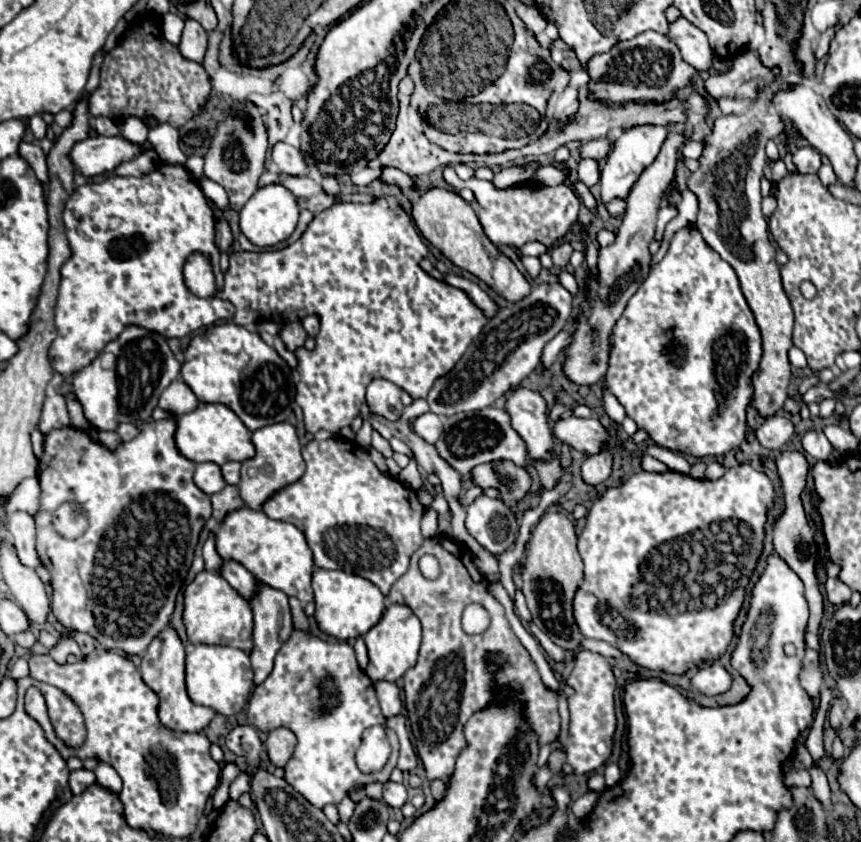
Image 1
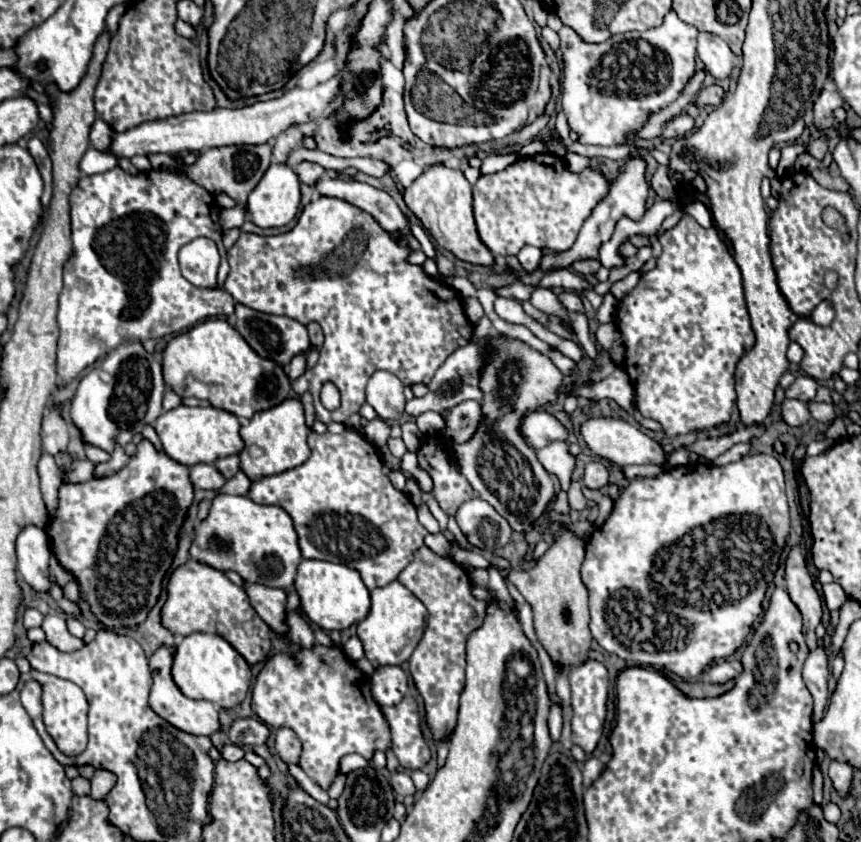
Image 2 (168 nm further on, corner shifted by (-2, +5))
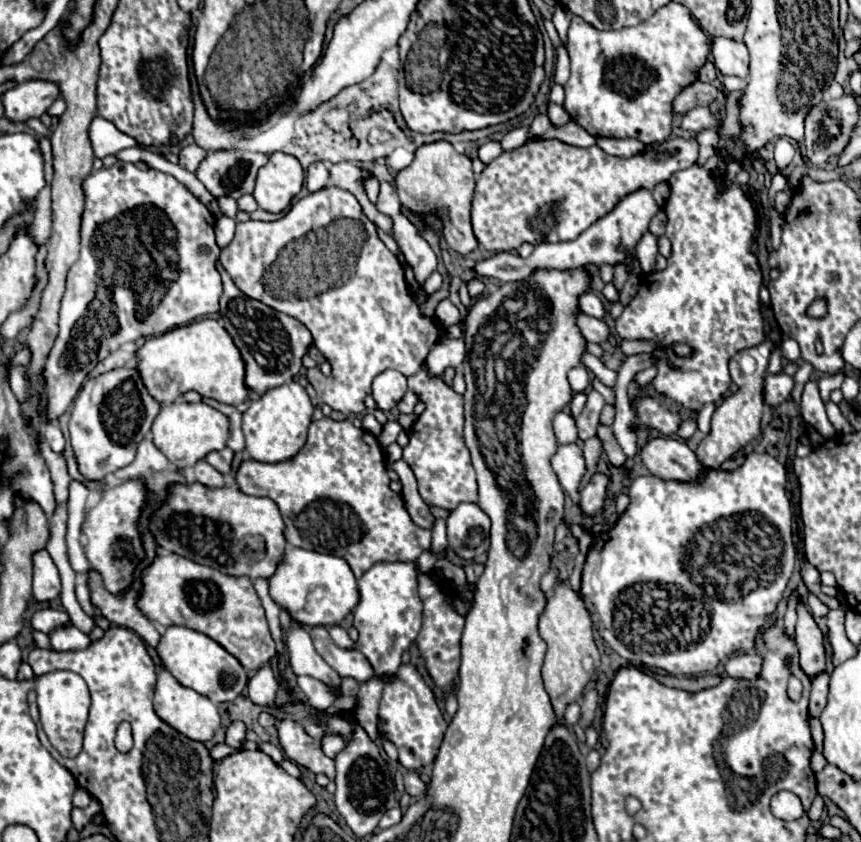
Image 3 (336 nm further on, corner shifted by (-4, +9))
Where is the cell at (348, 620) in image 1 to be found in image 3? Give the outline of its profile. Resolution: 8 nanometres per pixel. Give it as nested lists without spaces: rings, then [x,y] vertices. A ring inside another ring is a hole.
[[[291,546],[285,550],[283,564],[279,564],[269,580],[269,594],[303,626],[335,626],[353,612],[361,600],[357,580],[343,558]]]

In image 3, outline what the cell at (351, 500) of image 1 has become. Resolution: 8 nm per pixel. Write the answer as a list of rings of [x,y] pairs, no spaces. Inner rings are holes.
[[[331,418],[311,422],[307,444],[295,458],[279,464],[245,460],[237,472],[237,484],[241,492],[259,498],[271,498],[279,506],[287,526],[285,538],[289,546],[339,556],[347,560],[355,578],[361,578],[371,566],[379,562],[413,562],[423,554],[423,550],[431,546],[431,532],[419,528],[411,520],[401,494],[395,494],[389,488],[389,482],[387,460],[379,440],[363,428],[355,428],[349,420],[335,422]]]

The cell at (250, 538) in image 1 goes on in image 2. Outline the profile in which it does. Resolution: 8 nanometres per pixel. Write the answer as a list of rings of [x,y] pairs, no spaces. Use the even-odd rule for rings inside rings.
[[[217,494],[205,520],[193,528],[191,558],[221,572],[237,572],[247,582],[291,588],[301,558],[297,532],[289,514],[277,506],[261,506],[247,496]]]

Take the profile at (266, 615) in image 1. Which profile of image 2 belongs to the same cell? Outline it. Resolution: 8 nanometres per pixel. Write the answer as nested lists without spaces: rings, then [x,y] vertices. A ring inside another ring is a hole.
[[[297,612],[287,614],[287,622],[289,622],[289,638],[293,638],[295,642],[305,642],[305,648],[313,648],[315,646],[313,630],[301,618],[301,614],[297,614]]]

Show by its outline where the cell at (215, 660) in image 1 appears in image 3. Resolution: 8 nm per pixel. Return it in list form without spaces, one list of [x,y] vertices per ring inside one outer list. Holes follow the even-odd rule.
[[[171,626],[163,634],[157,650],[161,654],[163,666],[175,676],[179,684],[207,696],[215,704],[235,700],[247,686],[247,672],[243,670],[241,662],[233,654],[229,654],[221,644],[197,630],[185,626]]]

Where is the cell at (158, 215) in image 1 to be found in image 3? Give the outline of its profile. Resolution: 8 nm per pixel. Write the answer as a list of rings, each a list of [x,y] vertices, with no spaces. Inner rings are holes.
[[[117,160],[117,162],[115,162],[115,164],[113,164],[113,166],[111,166],[111,168],[105,168],[105,166],[103,166],[103,168],[101,168],[101,170],[97,170],[97,172],[91,172],[91,174],[89,174],[89,176],[87,176],[87,178],[85,178],[85,180],[83,180],[83,194],[85,194],[85,208],[83,208],[83,216],[81,216],[81,256],[79,256],[79,260],[77,260],[77,262],[75,262],[75,264],[73,264],[73,266],[71,266],[71,270],[69,270],[69,274],[67,274],[67,290],[65,290],[65,296],[63,296],[63,300],[61,300],[61,312],[59,312],[59,336],[57,336],[57,340],[55,340],[55,346],[53,346],[53,350],[51,350],[51,354],[49,354],[49,358],[47,358],[47,364],[45,364],[45,370],[43,370],[43,374],[45,374],[45,380],[47,380],[47,388],[45,388],[45,392],[47,392],[47,416],[49,416],[49,420],[53,420],[53,418],[59,418],[59,416],[61,416],[61,414],[63,414],[63,412],[65,412],[65,410],[67,410],[67,406],[69,406],[69,404],[71,404],[71,402],[73,402],[73,398],[75,398],[75,396],[77,396],[77,392],[79,392],[79,388],[81,388],[81,382],[83,382],[83,380],[85,380],[85,378],[87,378],[87,374],[89,374],[89,372],[91,372],[91,370],[93,370],[93,366],[95,366],[95,364],[97,364],[97,362],[99,362],[99,360],[103,360],[103,358],[107,358],[107,354],[109,354],[109,352],[111,352],[111,348],[113,348],[113,346],[115,346],[115,350],[117,350],[117,348],[119,348],[119,346],[121,346],[121,344],[125,344],[125,342],[131,342],[131,340],[139,340],[139,338],[151,338],[151,336],[161,336],[161,334],[165,334],[165,332],[169,332],[169,330],[173,330],[173,328],[175,328],[175,326],[183,326],[183,324],[189,324],[189,322],[193,322],[193,320],[197,320],[197,318],[205,318],[205,316],[209,316],[209,314],[217,314],[217,312],[219,312],[219,300],[221,300],[221,296],[223,296],[223,280],[221,280],[221,274],[219,274],[219,270],[217,270],[217,268],[215,268],[215,264],[217,264],[217,262],[219,262],[219,256],[221,256],[221,248],[219,248],[219,246],[217,246],[217,242],[215,242],[215,228],[213,228],[213,226],[215,226],[215,216],[213,216],[213,214],[211,214],[211,210],[209,210],[209,208],[207,208],[207,206],[205,206],[205,204],[203,204],[203,202],[201,202],[201,200],[199,200],[199,198],[195,198],[195,196],[193,196],[193,194],[191,194],[191,192],[189,192],[189,190],[187,190],[187,186],[183,186],[183,184],[181,184],[181,182],[179,182],[179,180],[175,180],[175,178],[173,178],[173,176],[171,176],[171,174],[165,174],[165,172],[159,172],[159,170],[151,170],[151,168],[149,168],[149,170],[139,170],[139,168],[137,168],[137,166],[135,166],[135,164],[129,164],[129,162],[121,162],[121,160]],[[203,246],[209,246],[209,248],[211,248],[211,252],[209,252],[209,254],[203,254],[203,252],[201,252],[201,248],[203,248]],[[99,288],[103,288],[103,290],[101,290],[101,292],[103,292],[103,294],[99,294]],[[105,290],[107,290],[107,294],[105,294]],[[103,298],[105,298],[105,300],[103,300]],[[95,300],[99,300],[99,302],[103,302],[103,304],[99,304],[99,306],[91,306],[91,304],[93,304],[93,302],[95,302]],[[99,312],[103,312],[103,314],[107,314],[107,312],[109,312],[109,320],[111,320],[111,318],[113,318],[113,320],[115,320],[115,322],[117,322],[117,324],[95,324],[95,322],[93,322],[93,320],[97,320],[97,318],[99,318],[99,316],[97,316],[97,314],[99,314]],[[89,318],[93,318],[93,320],[91,320],[91,322],[89,322]]]

